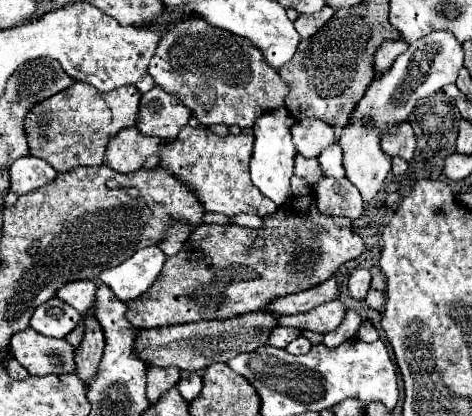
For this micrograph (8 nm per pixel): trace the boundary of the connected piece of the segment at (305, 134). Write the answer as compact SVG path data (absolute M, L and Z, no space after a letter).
M303 118L295 122L293 130L293 144L305 158L317 158L321 150L331 146L335 140L333 126L317 120L317 118Z

